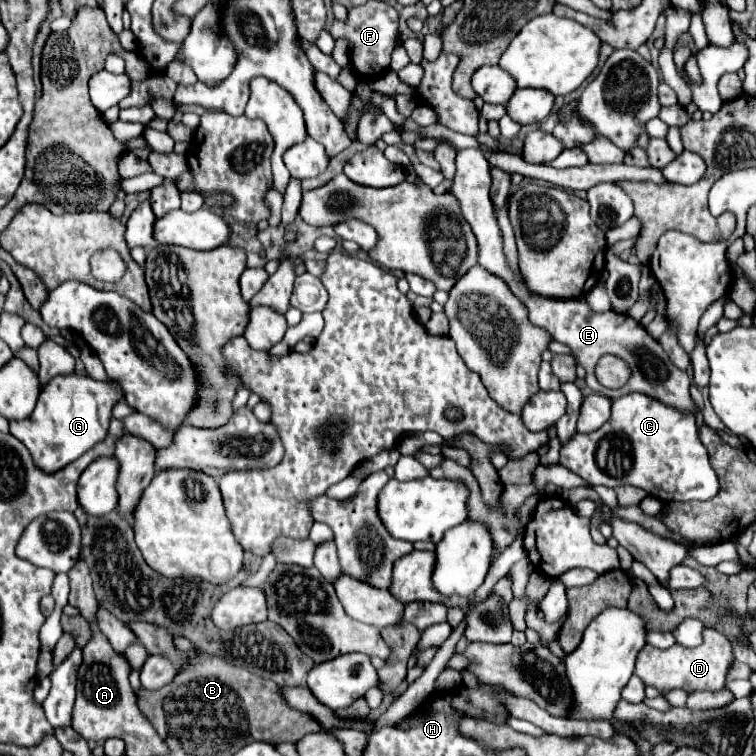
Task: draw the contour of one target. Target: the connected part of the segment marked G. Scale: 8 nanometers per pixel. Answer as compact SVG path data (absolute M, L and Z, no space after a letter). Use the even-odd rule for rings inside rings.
M57 376L41 388L33 414L27 420L11 422L11 434L27 446L37 468L55 474L107 436L111 408L121 398L123 390L119 386L97 382L91 376Z

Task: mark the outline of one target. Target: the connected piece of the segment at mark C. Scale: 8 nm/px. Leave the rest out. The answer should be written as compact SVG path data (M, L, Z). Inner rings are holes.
M627 394L613 400L611 418L591 434L575 434L569 444L561 446L563 466L569 466L577 476L581 476L591 486L603 484L609 488L617 486L637 486L647 494L657 496L661 502L691 502L691 500L709 500L717 494L719 482L709 464L709 456L705 446L699 440L695 416L685 416L665 404L645 396L645 394Z

